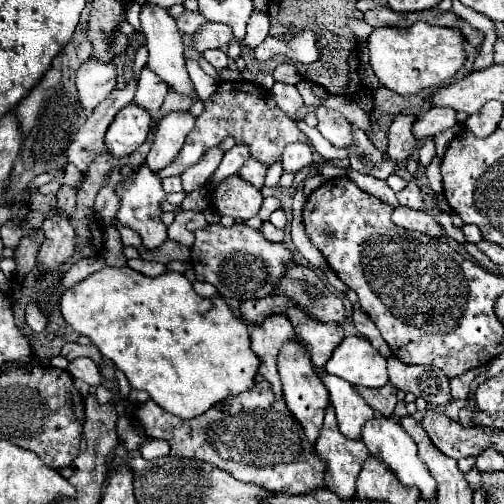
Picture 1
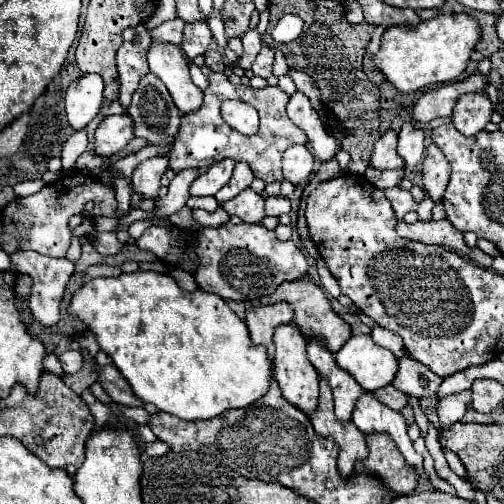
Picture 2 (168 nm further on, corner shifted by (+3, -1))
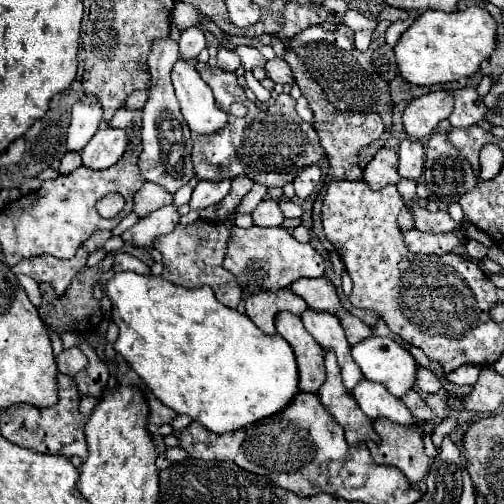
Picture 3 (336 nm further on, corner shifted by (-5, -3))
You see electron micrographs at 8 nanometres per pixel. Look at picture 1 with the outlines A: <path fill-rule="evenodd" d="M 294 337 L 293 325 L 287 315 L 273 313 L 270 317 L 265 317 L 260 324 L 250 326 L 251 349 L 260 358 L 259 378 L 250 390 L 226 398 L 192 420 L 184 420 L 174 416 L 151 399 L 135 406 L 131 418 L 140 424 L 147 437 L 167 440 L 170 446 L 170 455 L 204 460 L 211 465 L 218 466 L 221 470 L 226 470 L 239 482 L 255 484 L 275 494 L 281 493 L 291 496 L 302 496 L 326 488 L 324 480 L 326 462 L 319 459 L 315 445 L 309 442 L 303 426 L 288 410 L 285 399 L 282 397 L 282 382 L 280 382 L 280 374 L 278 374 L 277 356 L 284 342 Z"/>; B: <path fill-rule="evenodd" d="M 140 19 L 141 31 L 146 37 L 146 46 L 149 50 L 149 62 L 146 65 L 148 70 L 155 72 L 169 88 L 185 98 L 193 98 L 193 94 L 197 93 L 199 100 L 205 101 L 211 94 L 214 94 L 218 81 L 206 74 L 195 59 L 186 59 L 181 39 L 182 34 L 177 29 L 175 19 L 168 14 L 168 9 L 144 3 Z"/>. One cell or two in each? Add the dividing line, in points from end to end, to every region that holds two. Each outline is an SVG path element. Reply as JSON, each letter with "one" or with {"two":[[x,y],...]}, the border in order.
{"A":{"two":[[259,378],[264,378],[270,384],[272,392],[277,397],[282,397]]},"B":{"two":[[186,59],[186,71],[195,92]]}}

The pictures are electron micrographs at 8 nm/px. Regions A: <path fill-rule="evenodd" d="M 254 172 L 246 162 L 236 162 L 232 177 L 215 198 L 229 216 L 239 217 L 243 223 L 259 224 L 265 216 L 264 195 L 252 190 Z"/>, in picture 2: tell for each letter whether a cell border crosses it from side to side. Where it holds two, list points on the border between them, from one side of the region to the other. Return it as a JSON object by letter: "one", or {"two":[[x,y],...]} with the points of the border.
{"A":{"two":[[250,188],[244,188],[220,204]]}}

